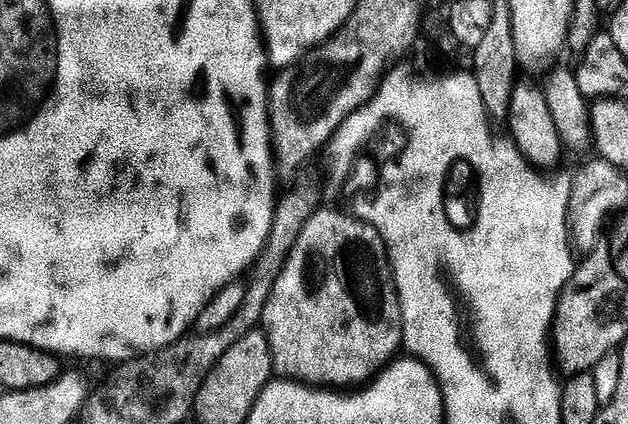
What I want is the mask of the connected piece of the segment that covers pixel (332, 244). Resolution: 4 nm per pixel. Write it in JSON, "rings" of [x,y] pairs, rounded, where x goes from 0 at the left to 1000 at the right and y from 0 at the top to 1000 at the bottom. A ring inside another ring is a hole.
{"rings":[[[513,488],[489,535],[482,535],[482,554],[476,554],[476,573],[470,573],[416,745],[439,887],[487,913],[529,913],[549,922],[557,913],[580,910],[592,901],[642,823],[639,771],[626,771],[629,781],[619,776],[619,790],[610,771],[594,771],[597,757],[635,738],[632,677],[626,667],[613,571],[596,531],[551,502]]]}

